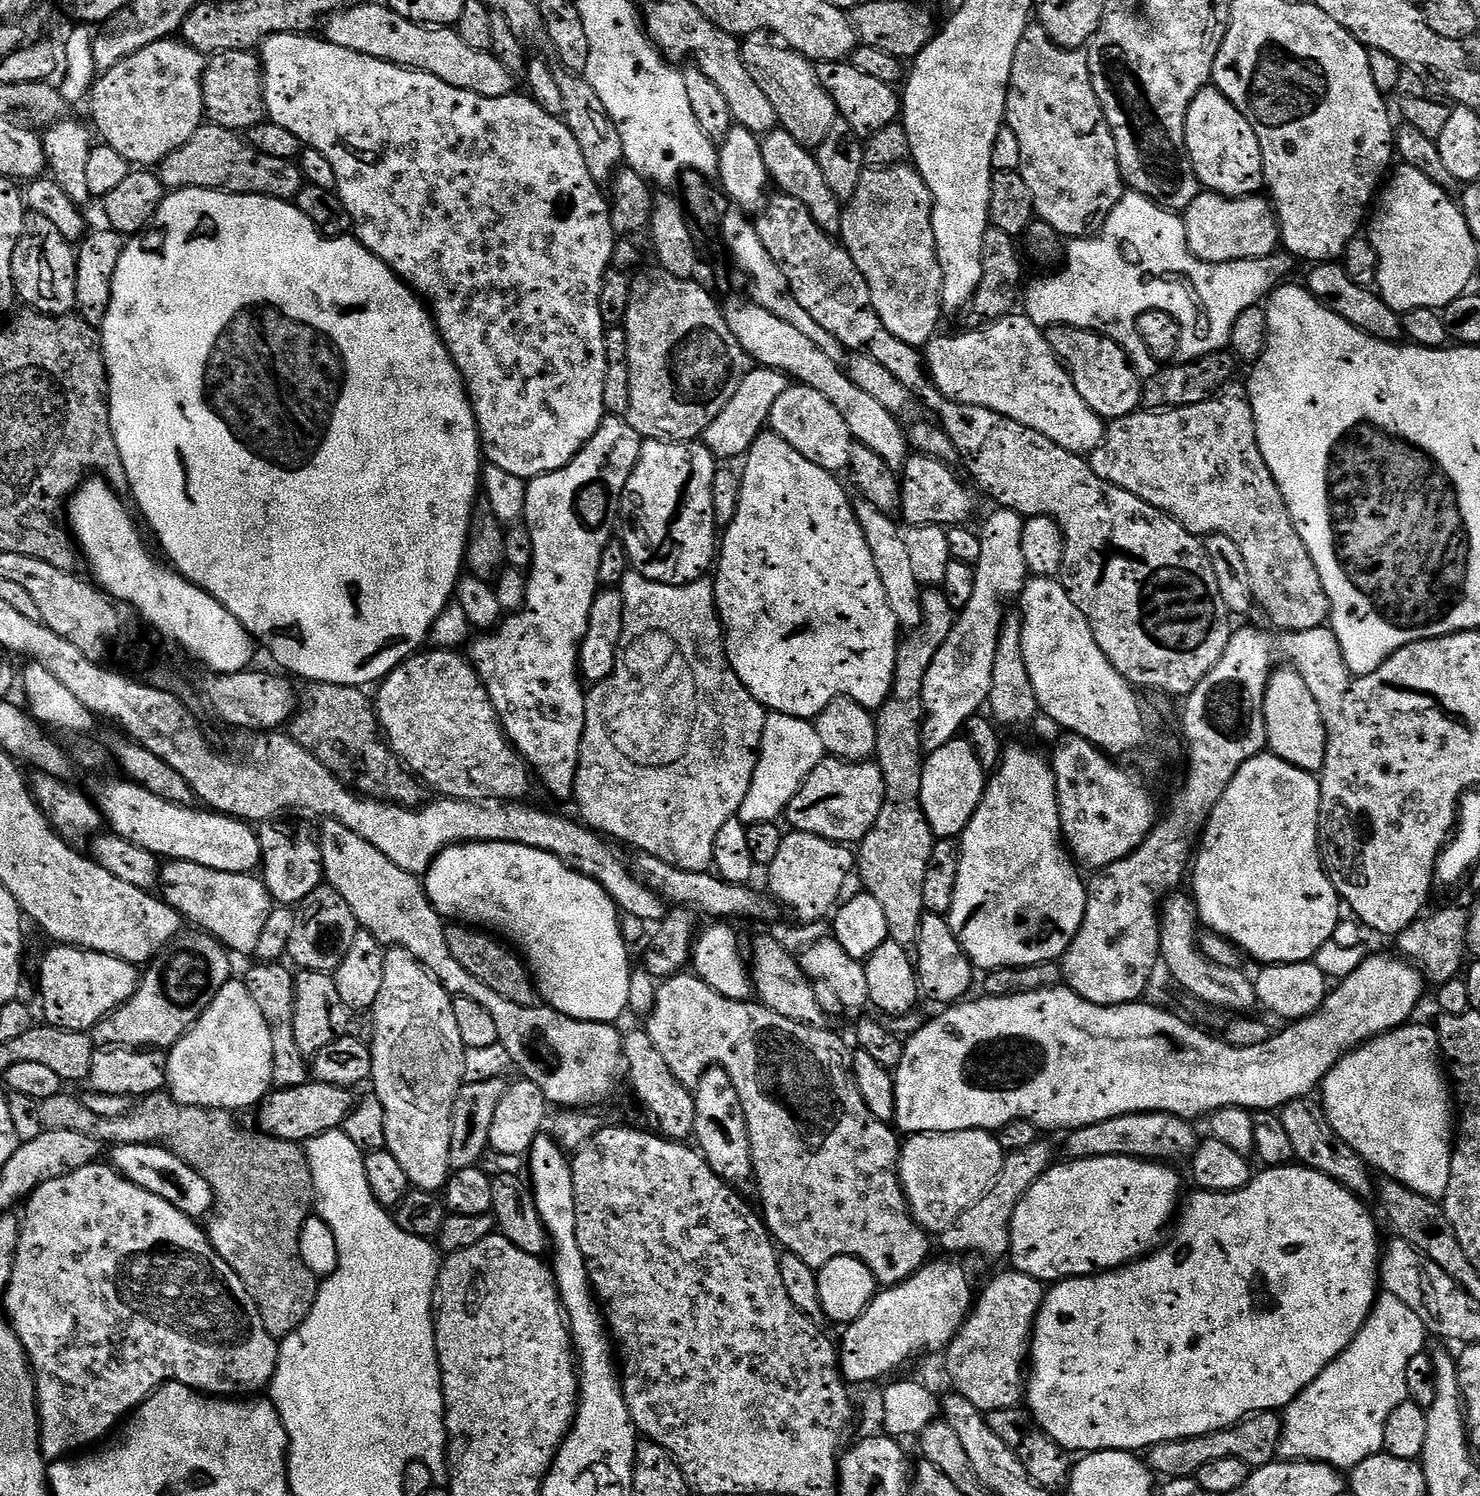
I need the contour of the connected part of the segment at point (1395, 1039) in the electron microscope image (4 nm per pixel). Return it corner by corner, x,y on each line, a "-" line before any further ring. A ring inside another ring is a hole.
1409,1027
1409,1028
1408,1028
1408,1029
1407,1029
1407,1030
1393,1030
1393,1031
1391,1031
1391,1032
1389,1032
1389,1033
1387,1033
1387,1034
1385,1034
1385,1035
1383,1035
1383,1036
1381,1036
1381,1037
1379,1037
1379,1038
1377,1038
1377,1039
1374,1039
1374,1040
1370,1040
1370,1041
1368,1041
1368,1043
1366,1043
1366,1044
1361,1044
1361,1045
1360,1045
1360,1047
1359,1047
1359,1048
1354,1048
1354,1049
1352,1049
1352,1051
1351,1051
1351,1052
1345,1052
1345,1054
1344,1054
1344,1056
1343,1056
1343,1057
1342,1057
1342,1059
1340,1059
1340,1060
1339,1060
1339,1061
1338,1061
1338,1062
1337,1062
1337,1064
1335,1064
1335,1065
1334,1065
1334,1067
1333,1067
1333,1068
1331,1068
1331,1069
1330,1069
1330,1071
1329,1071
1329,1072
1328,1072
1328,1075
1327,1075
1327,1076
1325,1076
1325,1077
1324,1077
1324,1079
1323,1079
1323,1081
1322,1081
1322,1083
1321,1083
1321,1084
1320,1084
1320,1085
1319,1085
1319,1088
1318,1088
1318,1093
1319,1093
1319,1092
1320,1092
1320,1096
1321,1096
1321,1098
1322,1098
1322,1099
1324,1099
1324,1116
1325,1116
1325,1117
1324,1117
1324,1116
1323,1116
1323,1119
1324,1119
1324,1120
1325,1120
1325,1121
1326,1121
1326,1124
1327,1124
1327,1120
1326,1120
1326,1119
1328,1119
1328,1124
1329,1124
1329,1125
1328,1125
1328,1124
1327,1124
1327,1127
1328,1127
1328,1128
1329,1128
1329,1129
1330,1129
1330,1132
1331,1132
1331,1128
1330,1128
1330,1127
1332,1127
1332,1132
1333,1132
1333,1133
1332,1133
1332,1132
1331,1132
1331,1135
1332,1135
1332,1136
1333,1136
1333,1137
1335,1137
1335,1139
1336,1139
1336,1140
1337,1140
1337,1141
1339,1141
1339,1140
1338,1140
1338,1139
1340,1139
1340,1140
1341,1140
1341,1142
1342,1142
1342,1143
1344,1143
1344,1144
1345,1144
1345,1146
1346,1146
1346,1147
1348,1147
1348,1148
1349,1148
1349,1150
1350,1150
1350,1151
1352,1151
1352,1152
1357,1152
1357,1154
1358,1154
1358,1155
1360,1155
1360,1156
1361,1156
1361,1158
1360,1158
1360,1157
1359,1157
1359,1159
1360,1159
1360,1160
1361,1160
1361,1161
1363,1161
1363,1163
1364,1163
1364,1164
1365,1164
1365,1165
1367,1165
1367,1167
1368,1167
1368,1168
1369,1168
1369,1169
1372,1169
1372,1168
1377,1168
1377,1170
1378,1170
1378,1171
1380,1171
1380,1172
1381,1172
1381,1174
1382,1174
1382,1175
1384,1175
1384,1176
1389,1176
1389,1178
1390,1178
1390,1179
1392,1179
1392,1180
1397,1180
1397,1182
1398,1182
1398,1183
1400,1183
1400,1184
1401,1184
1401,1185
1399,1185
1399,1187
1400,1187
1400,1188
1401,1188
1401,1189
1404,1189
1404,1190
1407,1190
1407,1191
1408,1191
1408,1192
1409,1192
1409,1193
1412,1193
1412,1194
1414,1194
1414,1195
1416,1195
1416,1196
1422,1196
1422,1197
1425,1197
1425,1198
1440,1198
1440,1197
1443,1197
1443,1195
1444,1195
1444,1191
1445,1191
1445,1190
1446,1190
1446,1186
1447,1186
1447,1185
1448,1185
1448,1179
1449,1179
1449,1178
1450,1178
1450,1166
1449,1166
1449,1165
1448,1165
1448,1163
1449,1163
1449,1162
1450,1162
1450,1158
1451,1158
1451,1157
1452,1157
1452,1144
1451,1144
1451,1143
1450,1143
1450,1120
1449,1120
1449,1124
1448,1124
1448,1112
1449,1112
1449,1116
1450,1116
1450,1096
1449,1096
1449,1093
1448,1093
1448,1092
1447,1092
1447,1091
1446,1091
1446,1080
1445,1080
1445,1077
1444,1077
1444,1076
1443,1076
1443,1075
1442,1075
1442,1068
1441,1068
1441,1065
1440,1065
1440,1068
1439,1068
1439,1066
1438,1066
1438,1065
1436,1065
1436,1056
1437,1056
1437,1053
1436,1053
1436,1052
1435,1052
1435,1051
1434,1051
1434,1048
1433,1048
1433,1052
1434,1052
1434,1053
1432,1053
1432,1048
1431,1048
1431,1046
1430,1046
1430,1045
1428,1045
1428,1040
1427,1040
1427,1038
1426,1038
1426,1037
1424,1037
1424,1032
1423,1032
1423,1030
1422,1030
1422,1029
1420,1029
1420,1028
1412,1028
1412,1029
1411,1029
1411,1028
1412,1028
1412,1027

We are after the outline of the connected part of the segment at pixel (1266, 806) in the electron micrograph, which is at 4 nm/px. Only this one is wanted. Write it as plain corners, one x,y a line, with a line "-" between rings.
1249,755
1234,774
1234,778
1226,786
1217,802
1212,807
1206,823
1203,825
1204,841
1196,852
1196,861
1191,861
1190,878
1192,874
1192,892
1190,899
1195,905
1199,923
1207,931
1217,932
1229,940
1245,957
1253,956
1260,966
1275,966
1278,964
1304,964
1315,957
1316,951
1333,939
1332,931
1336,928
1336,920
1332,916
1316,916
1316,911
1324,904
1324,880
1316,869
1316,815
1322,812
1320,803
1320,786
1317,777
1310,772
1295,770
1288,773
1279,768
1274,761
1266,756

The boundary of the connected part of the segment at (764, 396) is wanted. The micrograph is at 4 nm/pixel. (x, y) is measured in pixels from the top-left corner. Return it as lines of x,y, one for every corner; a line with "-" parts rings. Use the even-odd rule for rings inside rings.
753,367
753,372
748,372
744,376
744,381
736,388
736,393
729,395
723,401
720,412
706,426
702,443
708,447
708,452
712,456
717,456
720,460
732,460
735,456
741,457
747,453
748,447
757,441
760,427
765,427
766,421
772,413
772,407
782,398
782,394
790,391
790,380
788,376
781,372
769,370
763,367

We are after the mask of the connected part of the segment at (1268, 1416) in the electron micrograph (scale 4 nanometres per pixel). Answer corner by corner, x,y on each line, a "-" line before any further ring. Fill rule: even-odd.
1261,1412
1245,1418
1238,1424
1223,1428
1221,1432
1211,1432
1205,1436
1195,1436
1189,1440
1167,1440
1165,1444
1155,1444
1147,1449
1148,1464
1160,1476
1168,1480
1184,1480
1195,1477
1198,1470
1207,1464
1220,1460
1237,1460
1248,1465
1249,1469
1261,1468
1263,1464
1273,1463
1280,1446
1280,1426
1282,1420
1272,1412

